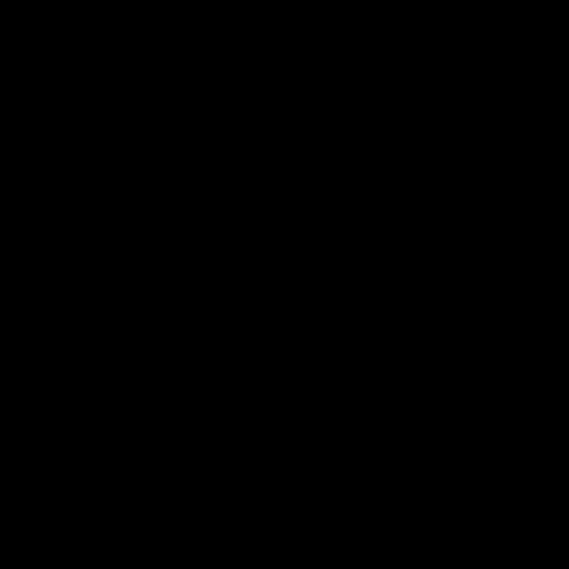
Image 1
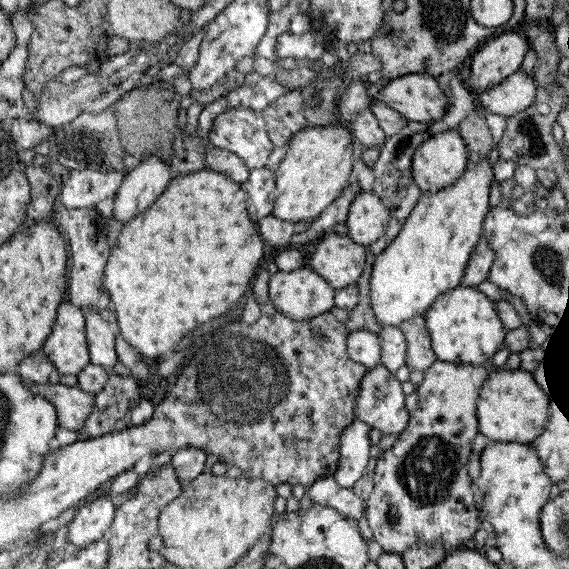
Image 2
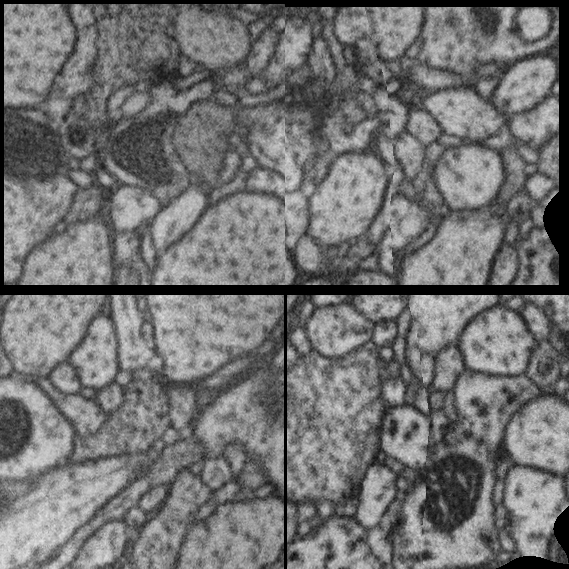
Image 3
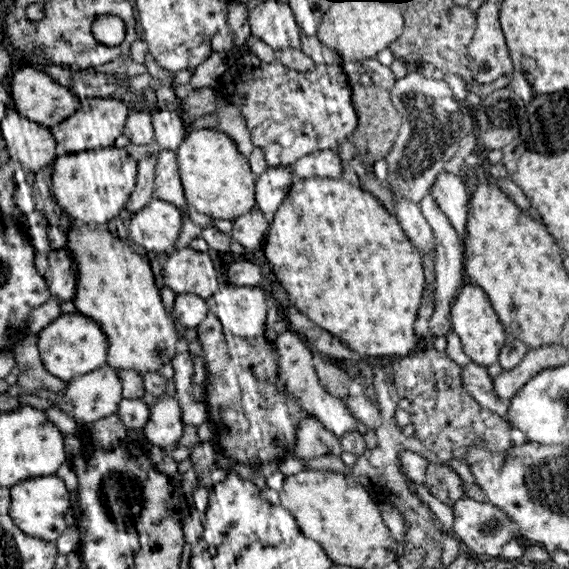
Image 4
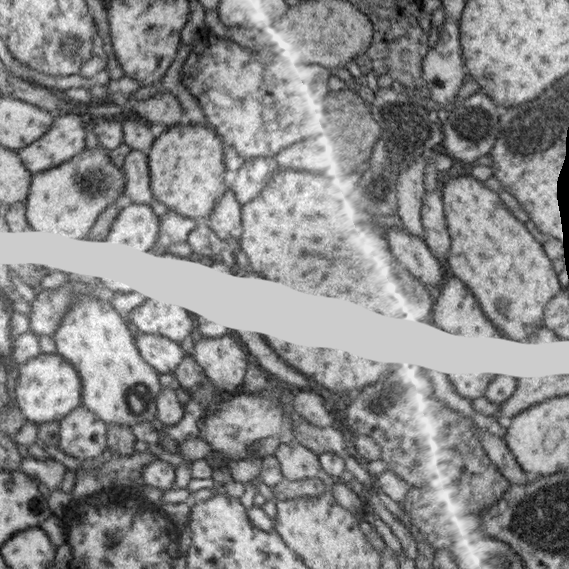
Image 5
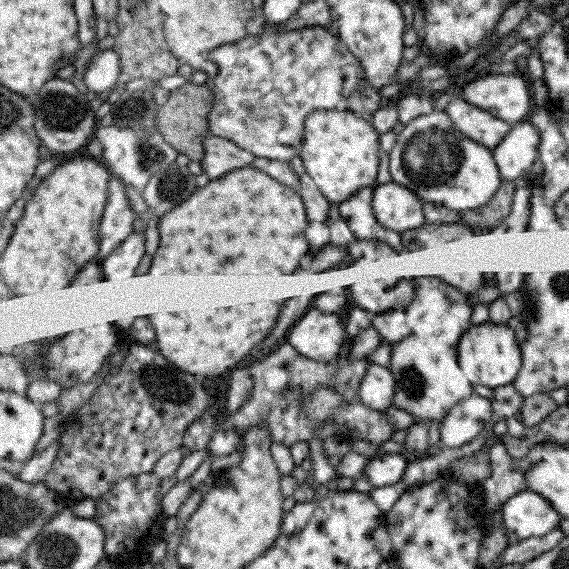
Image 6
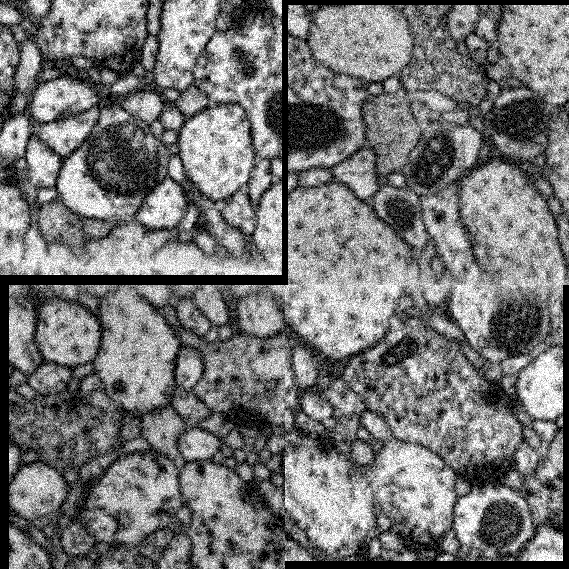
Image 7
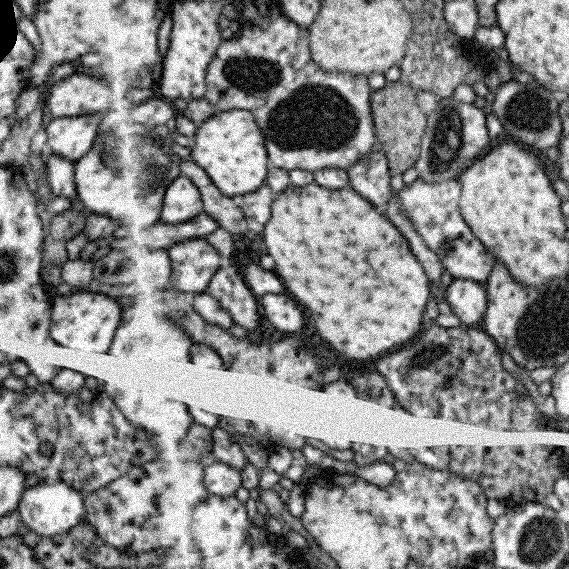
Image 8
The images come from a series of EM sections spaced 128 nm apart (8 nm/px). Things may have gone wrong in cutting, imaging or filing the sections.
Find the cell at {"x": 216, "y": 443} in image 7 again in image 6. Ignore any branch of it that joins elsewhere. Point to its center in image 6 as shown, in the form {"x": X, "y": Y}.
{"x": 386, "y": 470}

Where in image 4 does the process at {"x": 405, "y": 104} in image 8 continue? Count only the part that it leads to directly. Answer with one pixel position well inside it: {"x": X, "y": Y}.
{"x": 378, "y": 123}

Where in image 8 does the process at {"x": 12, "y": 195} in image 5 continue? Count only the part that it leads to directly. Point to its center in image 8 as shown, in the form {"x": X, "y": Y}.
{"x": 59, "y": 173}

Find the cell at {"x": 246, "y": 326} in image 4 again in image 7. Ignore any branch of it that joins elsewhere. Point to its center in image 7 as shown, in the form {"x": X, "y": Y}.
{"x": 258, "y": 317}

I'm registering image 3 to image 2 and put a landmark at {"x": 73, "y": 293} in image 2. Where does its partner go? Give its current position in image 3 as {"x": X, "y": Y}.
{"x": 113, "y": 308}

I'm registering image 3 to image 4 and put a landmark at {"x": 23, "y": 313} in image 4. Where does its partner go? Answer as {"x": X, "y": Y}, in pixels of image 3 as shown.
{"x": 546, "y": 309}

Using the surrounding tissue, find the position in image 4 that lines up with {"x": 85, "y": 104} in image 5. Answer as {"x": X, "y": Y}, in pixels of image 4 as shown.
{"x": 122, "y": 91}

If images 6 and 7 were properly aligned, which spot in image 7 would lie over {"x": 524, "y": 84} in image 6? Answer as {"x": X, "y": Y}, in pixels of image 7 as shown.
{"x": 30, "y": 81}

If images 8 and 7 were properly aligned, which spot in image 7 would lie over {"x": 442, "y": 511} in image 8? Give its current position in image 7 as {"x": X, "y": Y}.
{"x": 414, "y": 486}

